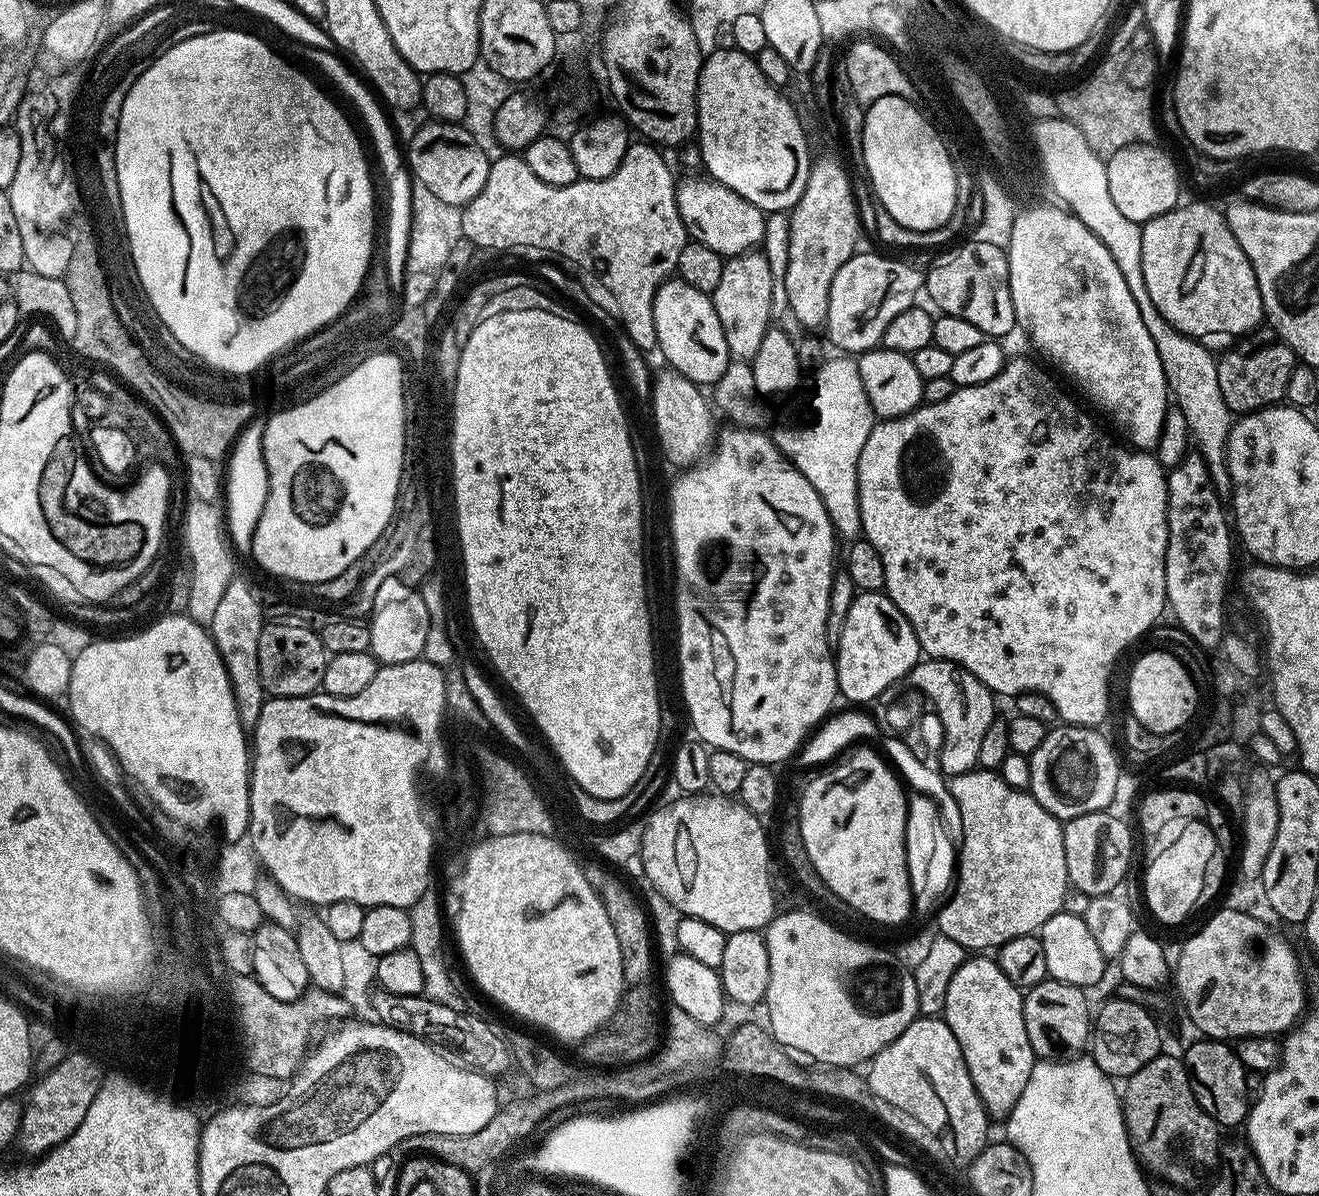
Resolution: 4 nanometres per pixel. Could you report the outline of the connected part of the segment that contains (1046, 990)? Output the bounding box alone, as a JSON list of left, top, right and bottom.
[1023,979,1090,1060]

